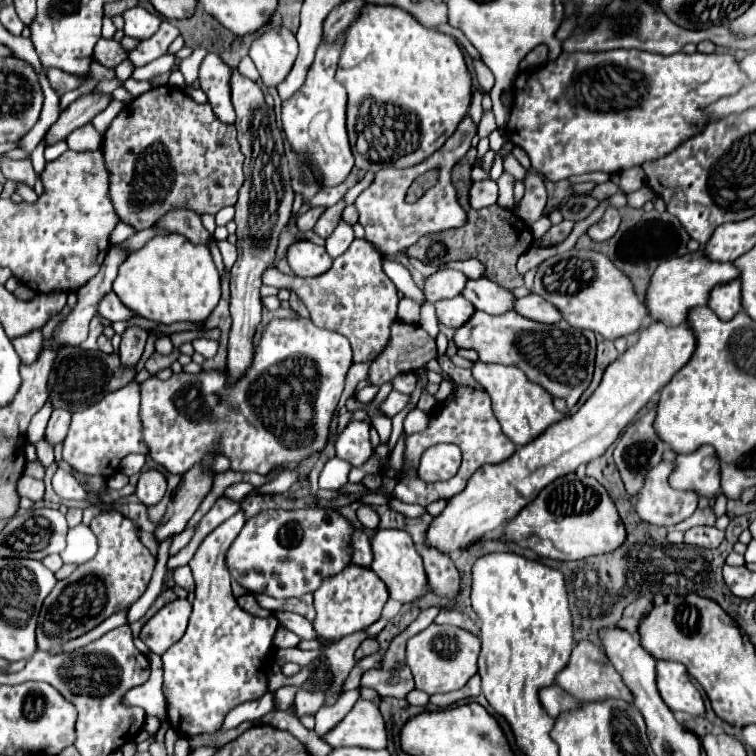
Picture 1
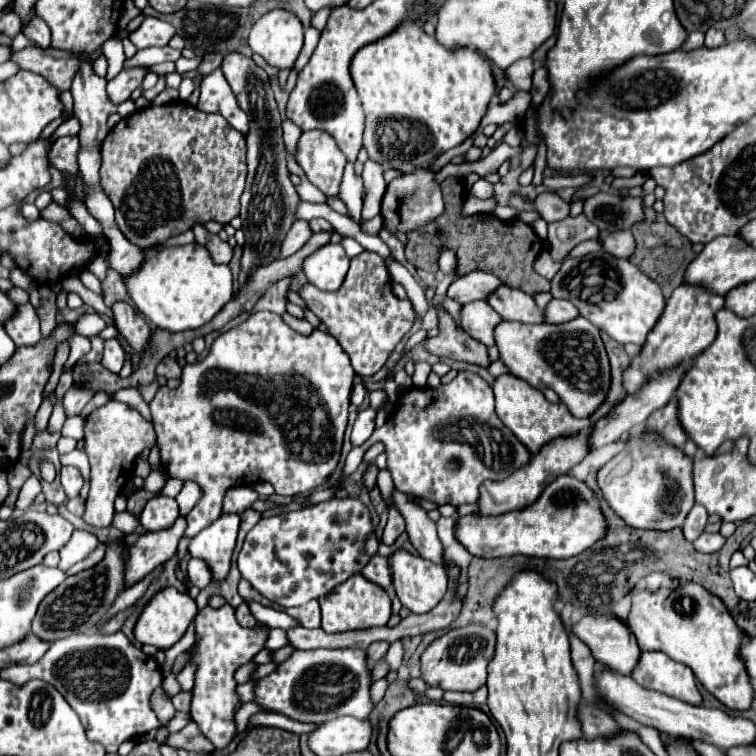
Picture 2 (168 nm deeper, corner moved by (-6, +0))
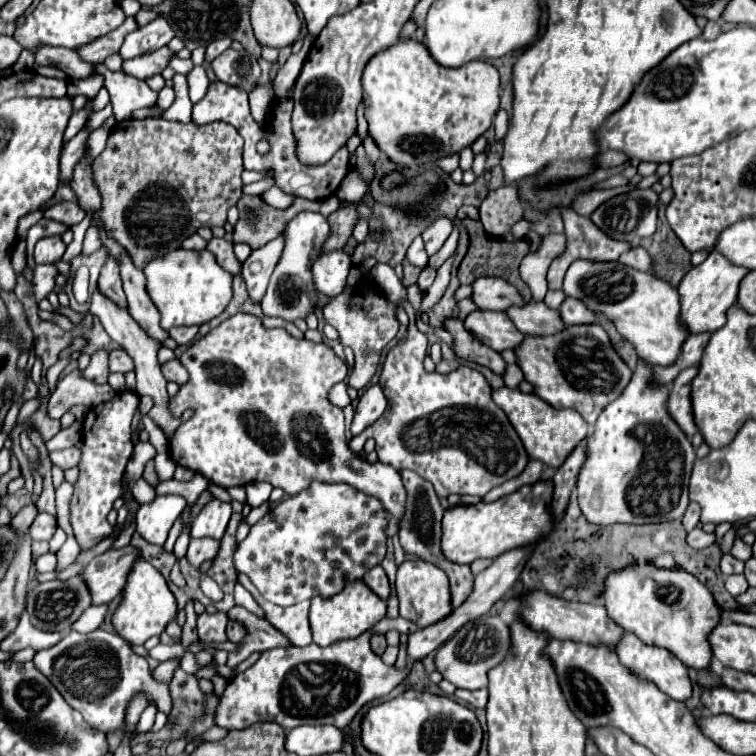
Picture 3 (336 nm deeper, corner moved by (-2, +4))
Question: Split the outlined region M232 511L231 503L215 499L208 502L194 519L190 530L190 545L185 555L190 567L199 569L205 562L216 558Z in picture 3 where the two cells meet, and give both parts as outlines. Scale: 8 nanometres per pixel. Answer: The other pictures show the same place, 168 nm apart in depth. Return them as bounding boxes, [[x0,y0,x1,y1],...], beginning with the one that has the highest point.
[[190,500,233,541],[186,538,220,569]]

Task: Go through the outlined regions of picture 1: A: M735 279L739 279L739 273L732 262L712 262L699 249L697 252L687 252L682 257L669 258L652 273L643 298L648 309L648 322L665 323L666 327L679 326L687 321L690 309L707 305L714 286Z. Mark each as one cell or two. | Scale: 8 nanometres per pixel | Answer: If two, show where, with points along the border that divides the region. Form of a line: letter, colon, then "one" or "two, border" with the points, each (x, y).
A: one

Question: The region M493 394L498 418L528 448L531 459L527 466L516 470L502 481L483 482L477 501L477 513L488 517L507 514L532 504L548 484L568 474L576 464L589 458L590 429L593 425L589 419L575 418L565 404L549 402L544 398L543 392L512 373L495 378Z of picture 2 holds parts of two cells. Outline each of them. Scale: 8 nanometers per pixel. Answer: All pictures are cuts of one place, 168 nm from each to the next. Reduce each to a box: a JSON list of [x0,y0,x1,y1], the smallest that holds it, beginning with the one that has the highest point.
[[493,373,593,455],[478,430,590,517]]

